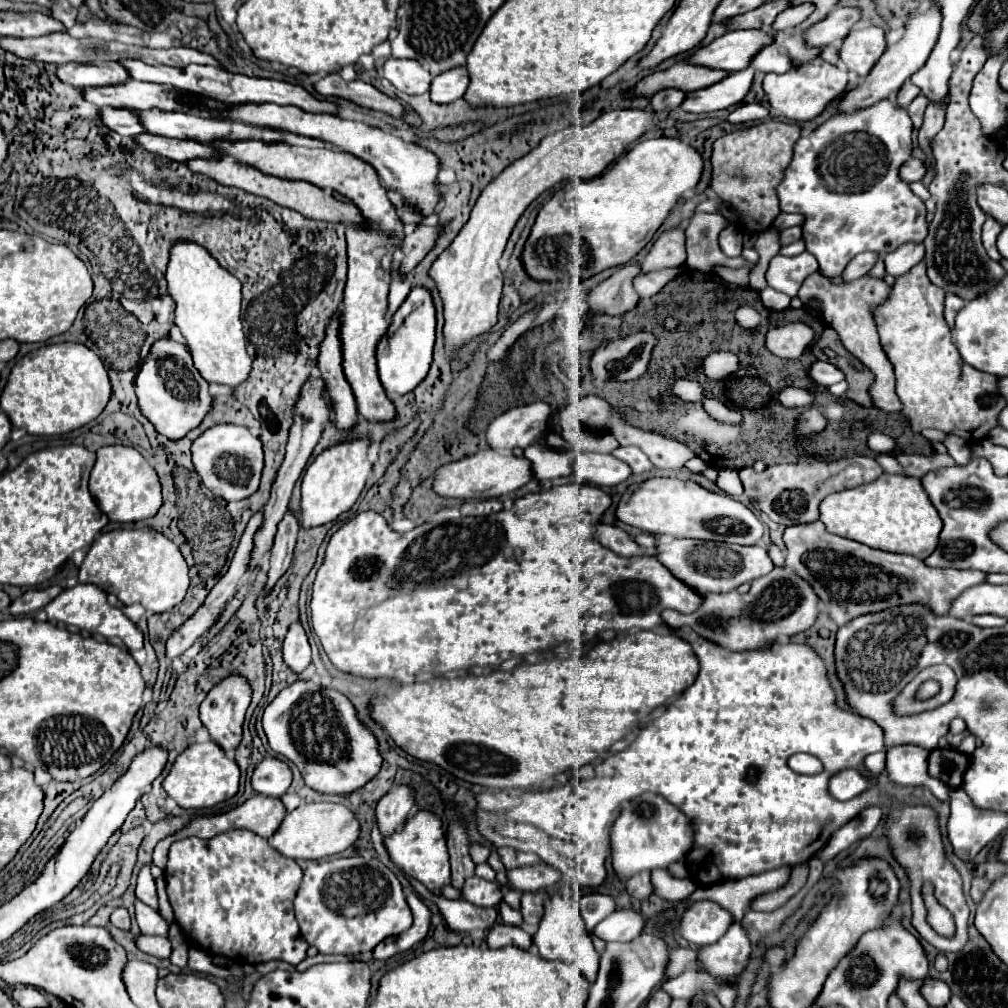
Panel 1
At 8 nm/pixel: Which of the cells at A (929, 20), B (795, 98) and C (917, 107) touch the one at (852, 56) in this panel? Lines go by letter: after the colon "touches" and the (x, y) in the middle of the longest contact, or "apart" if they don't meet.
A: touches (875, 63)
B: touches (845, 68)
C: apart

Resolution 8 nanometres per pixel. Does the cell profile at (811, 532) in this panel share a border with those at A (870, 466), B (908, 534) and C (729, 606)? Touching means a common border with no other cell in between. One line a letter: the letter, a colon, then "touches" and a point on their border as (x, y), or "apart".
A: touches (801, 522)
B: touches (868, 545)
C: touches (809, 583)

